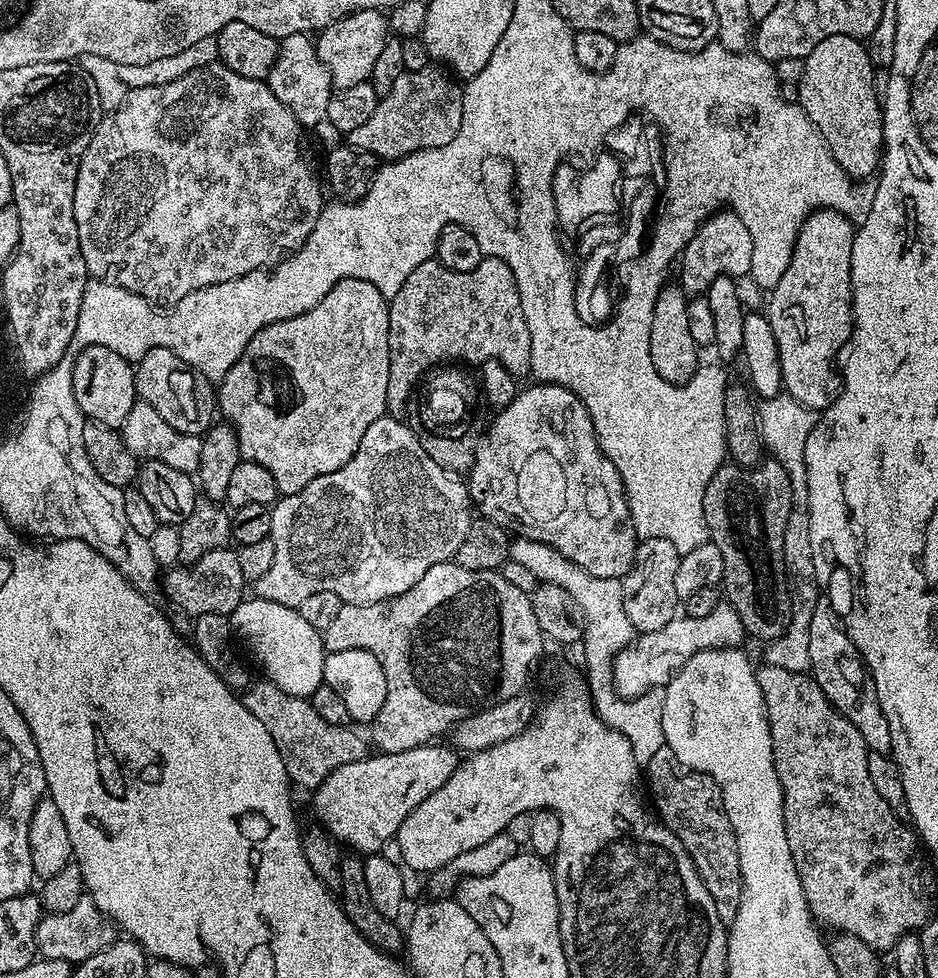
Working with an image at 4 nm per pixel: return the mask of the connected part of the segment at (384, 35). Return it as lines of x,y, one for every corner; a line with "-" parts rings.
363,8
321,28
314,43
318,58
322,58
322,66
330,70
332,87
337,89
371,81
376,59
389,39
390,29
385,13
374,8

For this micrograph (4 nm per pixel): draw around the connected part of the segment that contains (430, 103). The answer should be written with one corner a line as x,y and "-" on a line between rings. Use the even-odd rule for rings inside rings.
429,66
422,70
403,72
390,86
390,94
379,97
374,114
367,122
347,133
347,143
353,148
374,154
381,161
401,160
418,150
446,146
462,126
461,85
451,75

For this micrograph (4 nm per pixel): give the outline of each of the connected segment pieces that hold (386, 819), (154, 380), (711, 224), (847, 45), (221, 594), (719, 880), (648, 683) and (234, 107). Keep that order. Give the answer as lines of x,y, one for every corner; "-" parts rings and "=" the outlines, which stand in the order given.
423,744
414,750
402,750
401,752
380,752
369,754
363,760
350,762
346,766
338,766
334,774
330,774
311,793
312,812
317,816
319,827
323,828
339,842
345,849
356,854
376,854
381,851
384,843
391,841
396,831
406,822
406,818
434,790
446,786
454,774
454,770
462,763
461,757
455,748
445,746
436,748
432,744
=
152,348
141,360
135,361
136,394
145,400
174,430
191,436
203,436
218,416
218,396
213,381
208,380
196,368
190,367
169,348
=
721,210
713,212
699,230
690,238
690,242
678,257
678,283
681,290
689,297
703,296
708,291
714,278
731,276
733,278
747,277
752,271
754,258
754,238
752,232
746,230
746,222
737,212
=
831,36
802,61
799,83
799,105
804,113
814,122
814,126
822,134
822,138
828,143
828,148
834,154
838,166
846,170
846,174
853,178
868,178
877,171
882,164
882,153
884,150
884,114
882,111
882,100
878,95
878,88
872,85
872,72
874,65
868,57
867,47
855,36
=
231,547
210,550
202,558
185,563
184,568
176,568
162,580
163,595
168,595
177,604
179,611
189,618
202,614
222,614
229,617
232,611
245,599
246,581
242,578
242,569
238,554
=
664,747
658,750
658,754
654,754
654,758
650,758
650,762
646,765
646,792
654,808
654,803
656,803
655,811
659,819
676,835
678,842
682,842
686,854
694,862
696,873
702,878
706,890
710,890
710,898
714,898
714,906
718,910
720,919
730,922
736,917
736,911
740,905
740,892
744,888
744,883
740,877
738,842
730,826
730,818
724,809
720,787
704,772
696,772
693,768
688,768
682,762
678,762
678,754
=
727,602
714,606
714,611
703,618
677,615
675,620
666,622
666,626
662,626
662,630
639,633
628,647
623,648
616,655
616,659
612,661
612,684
616,688
616,692
624,699
634,700
644,692
659,689
667,684
675,672
682,670
682,666
686,666
686,662
690,662
690,658
694,658
694,654
711,648
740,648
743,640
746,640
746,633
742,626
742,618
738,618
738,610
734,610
732,605
=
219,62
190,70
182,74
182,78
174,78
174,82
132,89
128,97
96,125
80,159
74,186
74,222
78,222
78,242
82,246
82,258
88,267
89,277
130,290
149,304
168,310
194,290
202,290
218,282
230,282
230,278
258,272
287,260
306,242
306,238
310,238
310,230
314,230
326,203
321,177
304,157
300,132
302,126
296,116
282,106
278,98
274,98
274,90
270,90
268,83
242,78
242,74
234,74
234,70

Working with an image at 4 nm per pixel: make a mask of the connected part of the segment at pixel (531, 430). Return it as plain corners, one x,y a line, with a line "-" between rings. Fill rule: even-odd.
533,383
533,388
517,391
516,397
511,400
504,408
491,417
486,431
483,433
479,446
476,447
476,457
472,463
472,468
466,474
466,487
468,490
468,499
472,501
475,511
485,520
498,522
498,526
507,528
509,533
519,533
523,539
533,540
548,544
558,554
562,554
572,564
577,564
582,570
586,570
592,576
605,582
619,582
624,579
624,575
634,566
634,554
638,537
634,526
632,525
632,515
628,509
628,499
624,493
624,483
610,458
600,448
600,443
596,440
596,431
592,425
590,414
586,406
570,390
566,390
557,384

